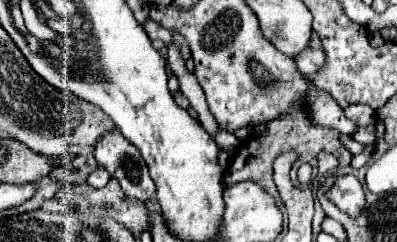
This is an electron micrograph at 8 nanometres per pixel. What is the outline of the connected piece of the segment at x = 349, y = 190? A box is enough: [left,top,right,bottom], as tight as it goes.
[328,175,364,215]

